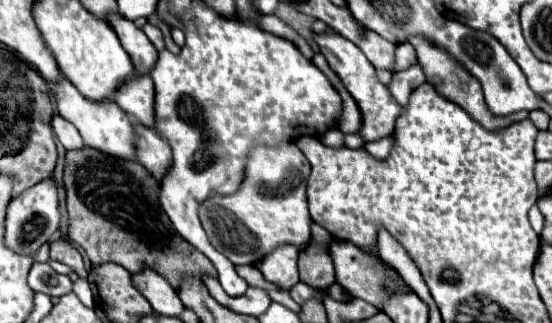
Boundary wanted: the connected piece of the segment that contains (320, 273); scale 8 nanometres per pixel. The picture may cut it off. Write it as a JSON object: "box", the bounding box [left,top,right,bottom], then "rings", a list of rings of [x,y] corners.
{"box":[299,223,333,291],"rings":[[[317,223],[311,225],[313,241],[307,251],[299,253],[299,275],[301,281],[313,289],[325,291],[333,285],[333,261],[329,255],[331,235]]]}

